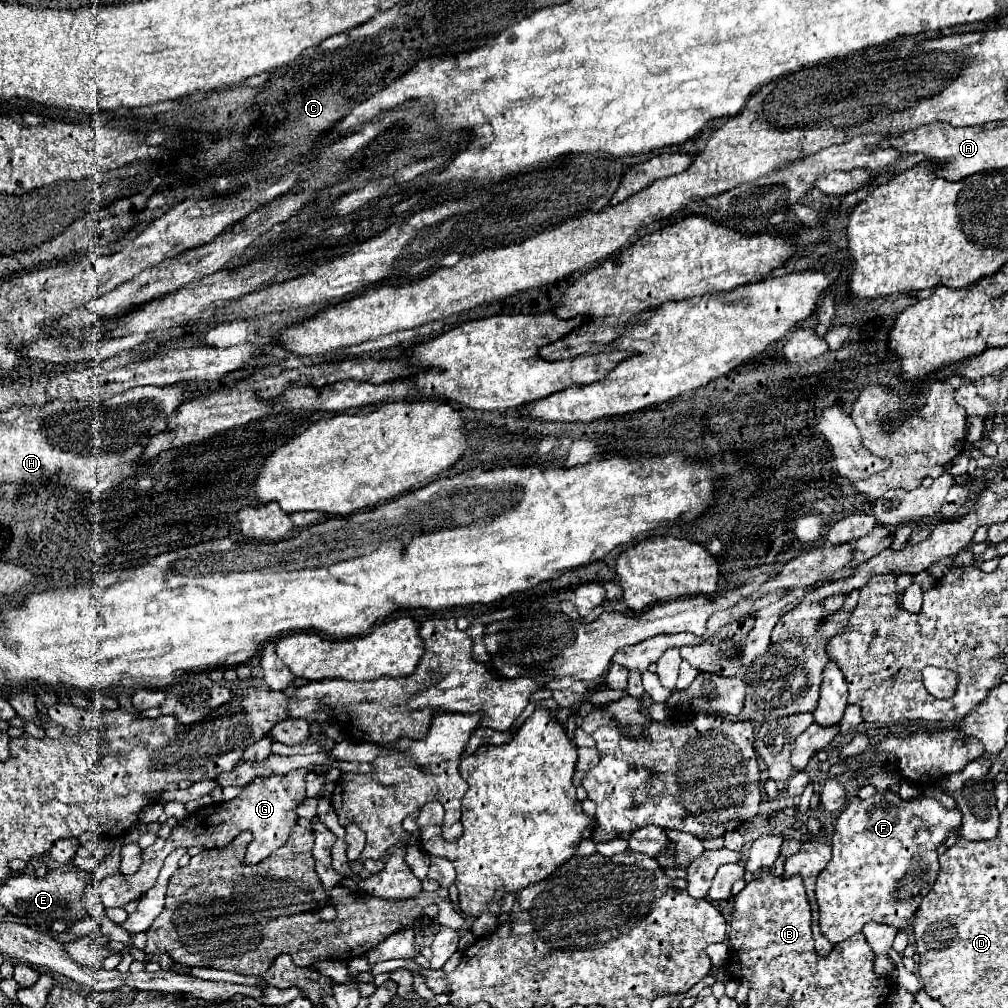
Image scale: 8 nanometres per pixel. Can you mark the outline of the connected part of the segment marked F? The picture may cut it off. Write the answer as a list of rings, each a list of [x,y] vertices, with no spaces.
[[[877,792],[867,800],[853,796],[837,818],[833,834],[833,858],[819,874],[815,886],[823,936],[827,936],[827,940],[831,940],[833,944],[843,942],[851,934],[859,932],[861,926],[869,920],[883,922],[899,930],[905,928],[911,916],[917,912],[917,906],[931,892],[937,880],[940,869],[937,849],[947,840],[947,832],[955,832],[959,830],[959,826],[959,810],[947,810],[943,804],[929,796],[913,800],[903,800],[899,794],[893,792]]]

